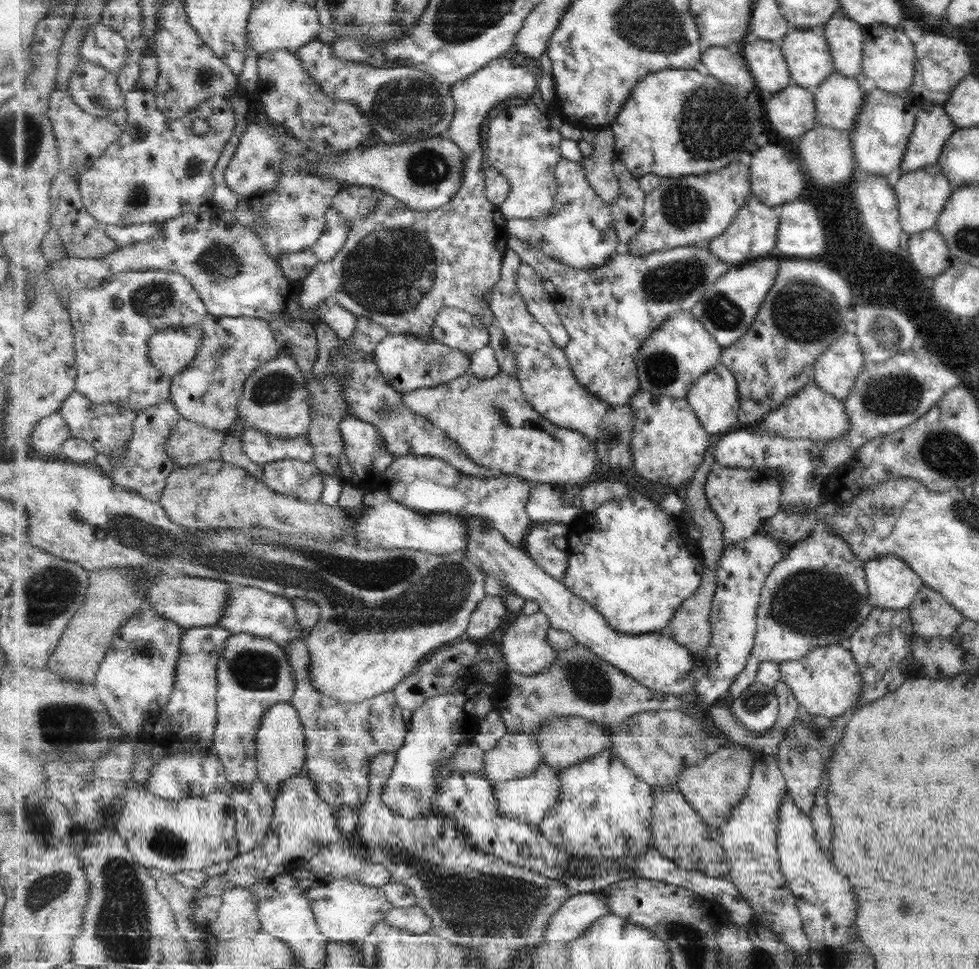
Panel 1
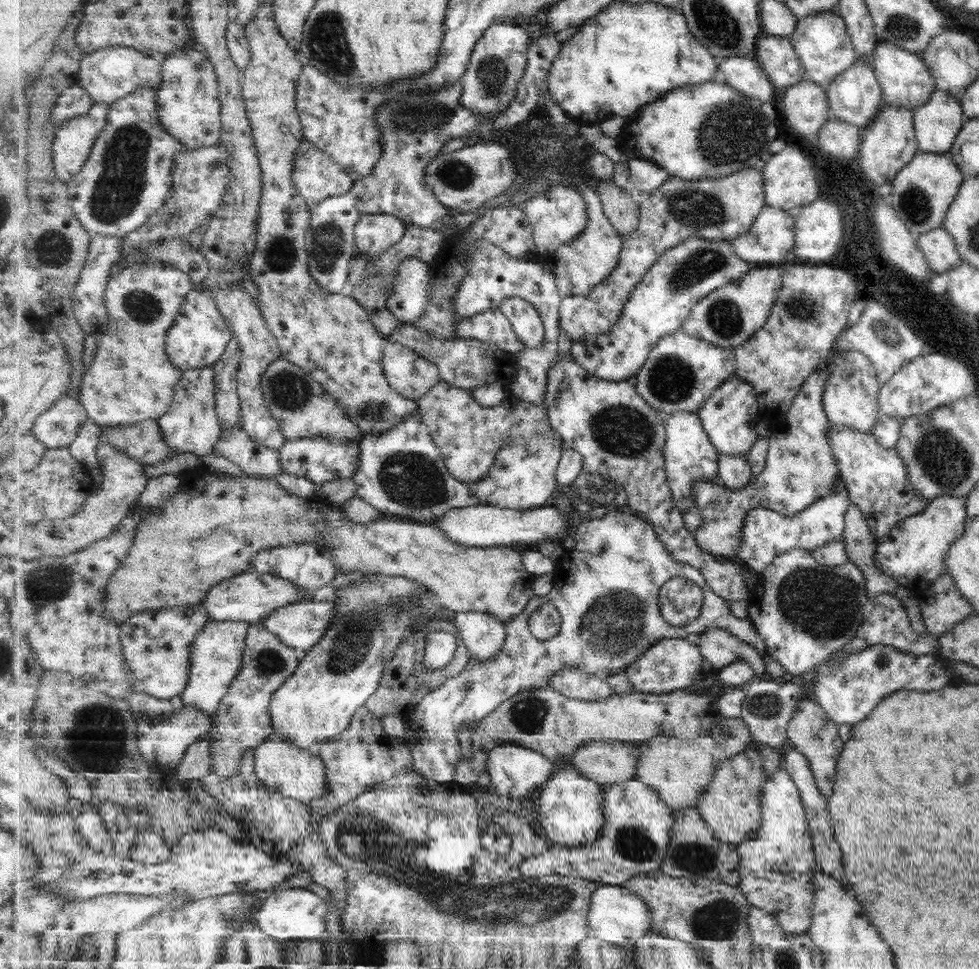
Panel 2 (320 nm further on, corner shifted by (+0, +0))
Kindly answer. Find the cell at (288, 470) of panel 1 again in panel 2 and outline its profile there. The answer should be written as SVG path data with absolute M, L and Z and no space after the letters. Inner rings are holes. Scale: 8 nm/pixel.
M223 423L223 432L214 453L237 463L247 475L253 477L285 474L280 452L268 446L259 446L241 423L233 425L232 429L225 429Z

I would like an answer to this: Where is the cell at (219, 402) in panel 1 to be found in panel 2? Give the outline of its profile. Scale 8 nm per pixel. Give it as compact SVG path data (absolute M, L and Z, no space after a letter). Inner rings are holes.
M213 365L184 371L170 409L158 419L166 443L177 453L191 452L200 458L213 453L215 445L218 445L223 420L216 411L214 372Z

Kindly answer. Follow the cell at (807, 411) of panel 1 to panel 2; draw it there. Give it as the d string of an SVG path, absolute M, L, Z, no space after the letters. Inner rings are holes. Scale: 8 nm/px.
M829 423L829 446L836 459L839 477L847 489L849 505L861 511L869 532L876 539L885 536L903 518L925 509L923 500L913 493L907 482L904 462L895 450L882 447L871 434Z

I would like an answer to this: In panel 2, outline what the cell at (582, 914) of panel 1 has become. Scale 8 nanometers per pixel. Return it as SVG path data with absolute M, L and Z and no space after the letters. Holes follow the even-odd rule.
M599 884L592 896L589 926L591 936L605 939L611 944L633 947L640 938L653 932L652 910L644 898L625 886Z

